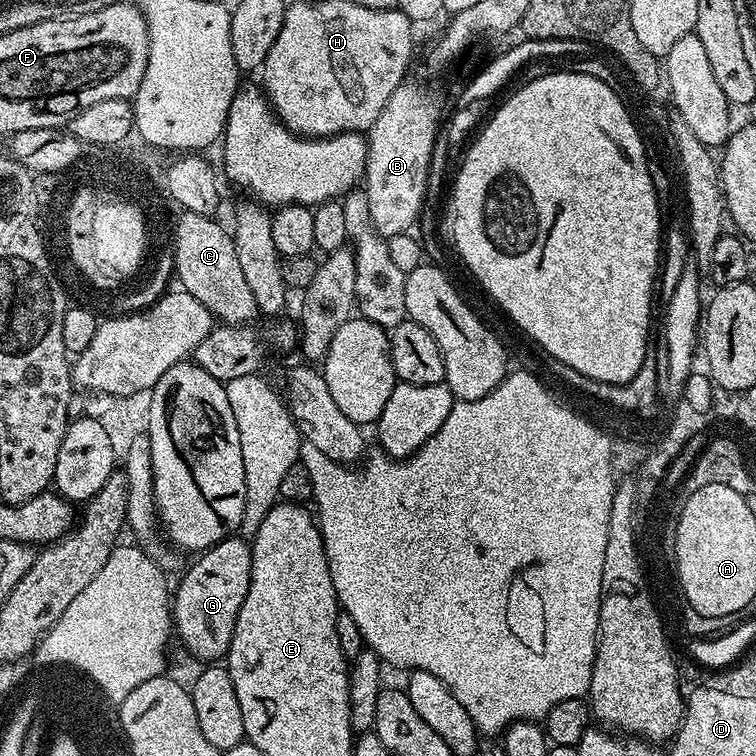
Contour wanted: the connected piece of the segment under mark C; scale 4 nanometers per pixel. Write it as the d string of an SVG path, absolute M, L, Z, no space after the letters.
M183 211L174 224L175 279L180 279L179 287L188 292L202 306L206 306L217 321L225 324L251 325L258 309L254 302L254 294L250 294L250 286L246 286L246 277L242 275L242 265L238 262L238 250L232 241L232 232L224 229L212 216L203 216Z

